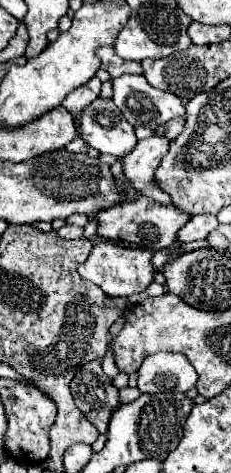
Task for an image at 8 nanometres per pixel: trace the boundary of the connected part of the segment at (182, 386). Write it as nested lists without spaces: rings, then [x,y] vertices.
[[[176,352],[152,354],[138,370],[138,390],[146,394],[188,392],[196,386],[196,380],[198,374],[188,358]]]

